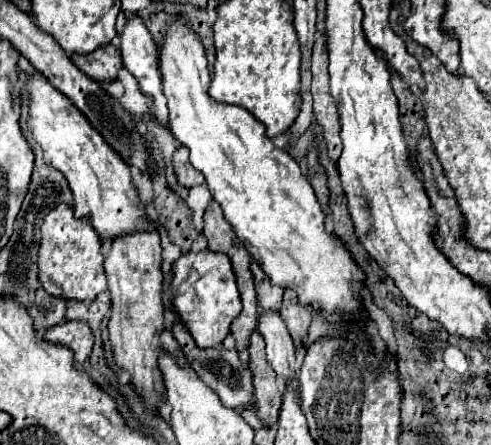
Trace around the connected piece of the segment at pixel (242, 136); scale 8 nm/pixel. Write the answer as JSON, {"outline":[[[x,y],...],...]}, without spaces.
{"outline":[[[139,16],[129,18],[121,32],[121,54],[123,54],[125,68],[137,78],[141,92],[153,96],[155,120],[167,122],[169,118],[175,138],[189,148],[191,164],[205,176],[211,196],[223,208],[225,220],[231,224],[233,232],[245,244],[249,254],[261,264],[265,274],[269,274],[269,280],[277,282],[281,288],[295,290],[301,304],[305,306],[317,304],[325,320],[329,322],[345,322],[351,316],[357,316],[359,308],[363,306],[361,290],[365,286],[361,286],[361,278],[365,278],[365,274],[353,262],[351,254],[343,248],[343,244],[335,236],[327,234],[323,224],[325,214],[313,194],[313,188],[309,186],[309,180],[305,180],[305,176],[301,174],[299,164],[285,150],[277,148],[267,138],[265,126],[261,126],[261,122],[257,122],[253,114],[249,114],[241,106],[215,102],[209,96],[211,74],[207,68],[205,46],[201,44],[199,34],[189,28],[187,20],[181,16],[179,20],[169,24],[163,42],[157,46],[145,22]]]}

